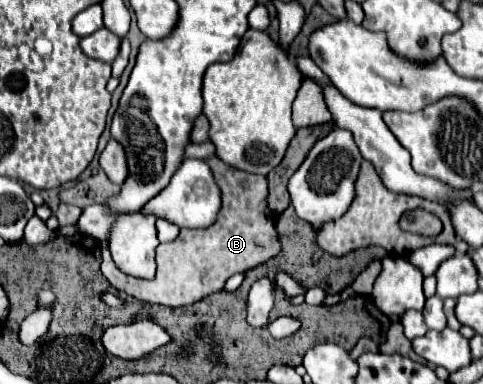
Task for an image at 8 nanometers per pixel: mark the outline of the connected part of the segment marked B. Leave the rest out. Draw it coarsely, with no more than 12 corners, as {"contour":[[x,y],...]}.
{"contour":[[207,163],[217,221],[157,247],[137,279],[101,273],[141,303],[177,309],[281,251],[267,179]]}

